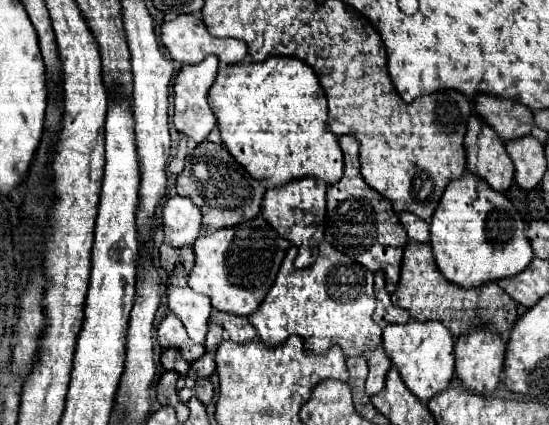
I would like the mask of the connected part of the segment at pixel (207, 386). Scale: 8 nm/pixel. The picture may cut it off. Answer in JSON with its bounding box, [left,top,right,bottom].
[195,378,213,406]

